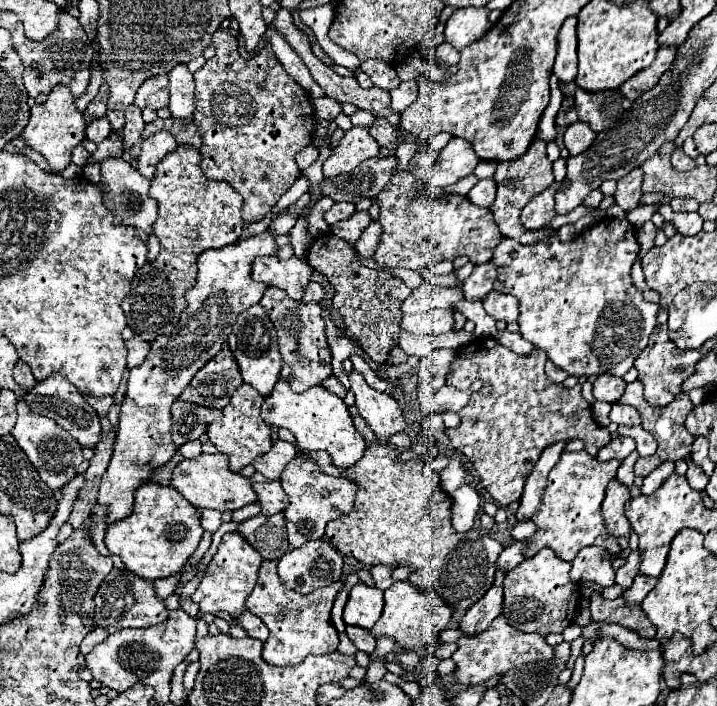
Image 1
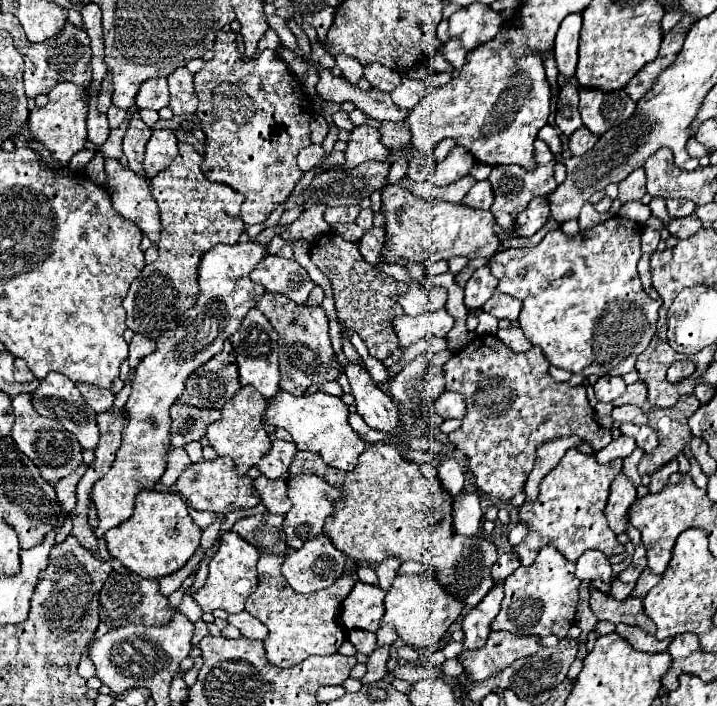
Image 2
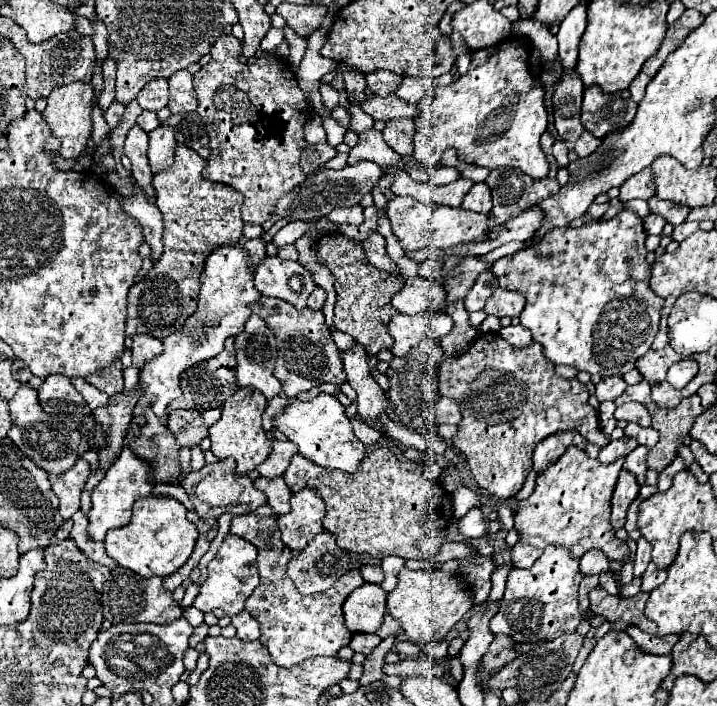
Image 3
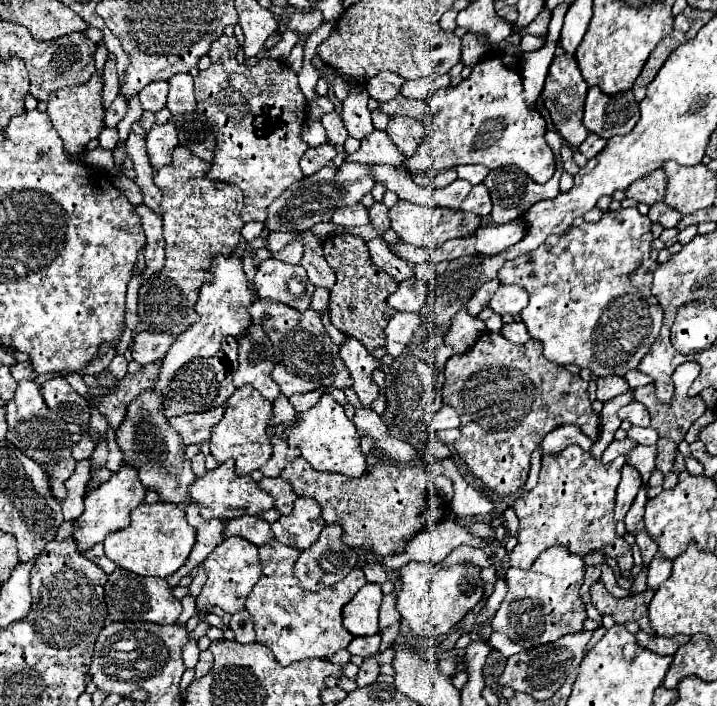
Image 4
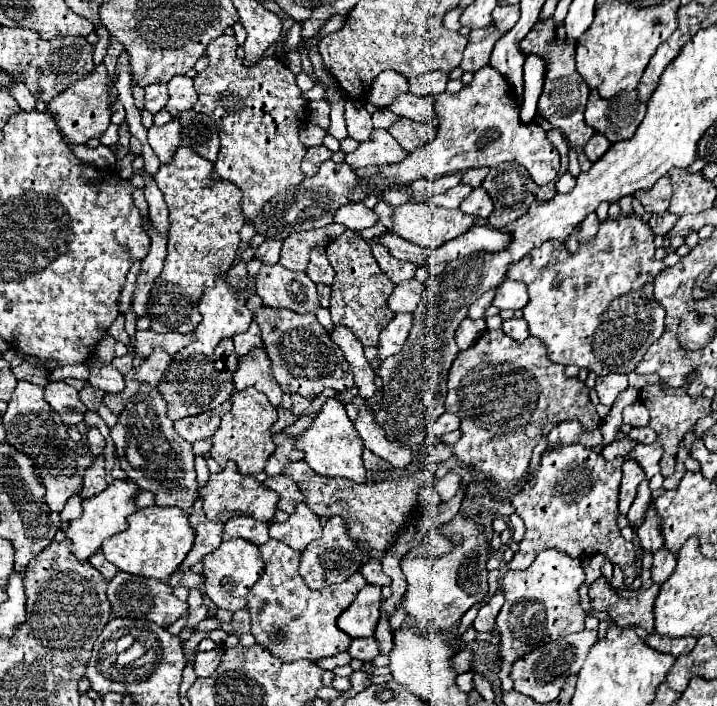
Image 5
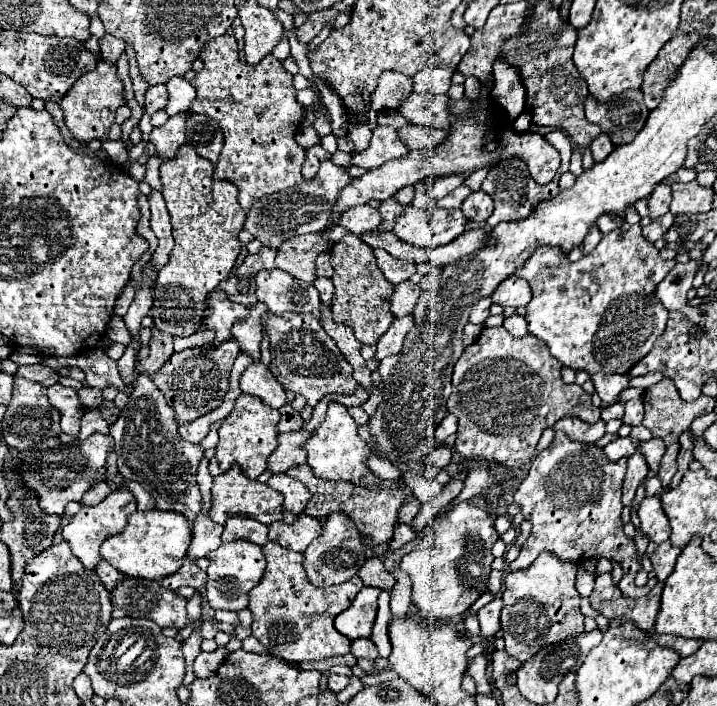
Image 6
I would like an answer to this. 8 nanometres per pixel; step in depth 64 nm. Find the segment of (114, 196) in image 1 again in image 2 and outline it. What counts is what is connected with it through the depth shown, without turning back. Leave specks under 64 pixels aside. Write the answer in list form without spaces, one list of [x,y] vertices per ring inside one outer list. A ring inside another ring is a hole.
[[[106,158],[106,176],[112,206],[126,220],[132,220],[150,238],[152,244],[158,244],[160,212],[148,190],[148,182],[112,158]]]

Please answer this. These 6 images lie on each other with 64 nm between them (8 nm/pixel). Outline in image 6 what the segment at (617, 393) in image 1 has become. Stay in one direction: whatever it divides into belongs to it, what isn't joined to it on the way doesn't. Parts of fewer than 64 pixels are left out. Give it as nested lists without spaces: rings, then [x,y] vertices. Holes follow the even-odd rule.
[[[592,374],[592,384],[604,404],[610,404],[622,390],[628,388],[628,376],[620,374]]]

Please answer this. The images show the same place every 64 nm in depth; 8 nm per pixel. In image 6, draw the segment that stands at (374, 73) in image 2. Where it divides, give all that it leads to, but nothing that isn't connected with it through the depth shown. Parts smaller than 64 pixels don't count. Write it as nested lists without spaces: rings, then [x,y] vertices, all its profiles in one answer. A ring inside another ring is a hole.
[[[384,72],[378,80],[378,88],[372,94],[372,110],[398,110],[400,104],[412,94],[412,78],[400,72]]]

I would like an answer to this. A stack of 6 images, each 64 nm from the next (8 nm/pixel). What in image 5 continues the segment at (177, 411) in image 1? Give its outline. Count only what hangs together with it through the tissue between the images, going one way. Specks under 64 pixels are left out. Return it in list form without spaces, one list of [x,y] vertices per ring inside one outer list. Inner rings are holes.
[[[226,400],[220,408],[214,408],[210,412],[204,412],[198,416],[188,416],[188,418],[174,422],[174,430],[188,442],[210,438],[210,436],[214,436],[214,432],[220,426],[222,416],[226,412],[230,412],[230,408],[232,408],[232,404],[230,404],[230,400]]]

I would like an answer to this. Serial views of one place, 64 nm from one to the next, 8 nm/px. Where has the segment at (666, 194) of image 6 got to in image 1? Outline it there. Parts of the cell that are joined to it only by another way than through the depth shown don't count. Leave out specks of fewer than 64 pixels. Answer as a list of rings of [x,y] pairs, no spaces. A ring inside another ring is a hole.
[[[634,168],[630,174],[618,180],[618,190],[614,198],[622,210],[632,210],[634,206],[638,206],[642,198],[642,170],[640,168]]]

